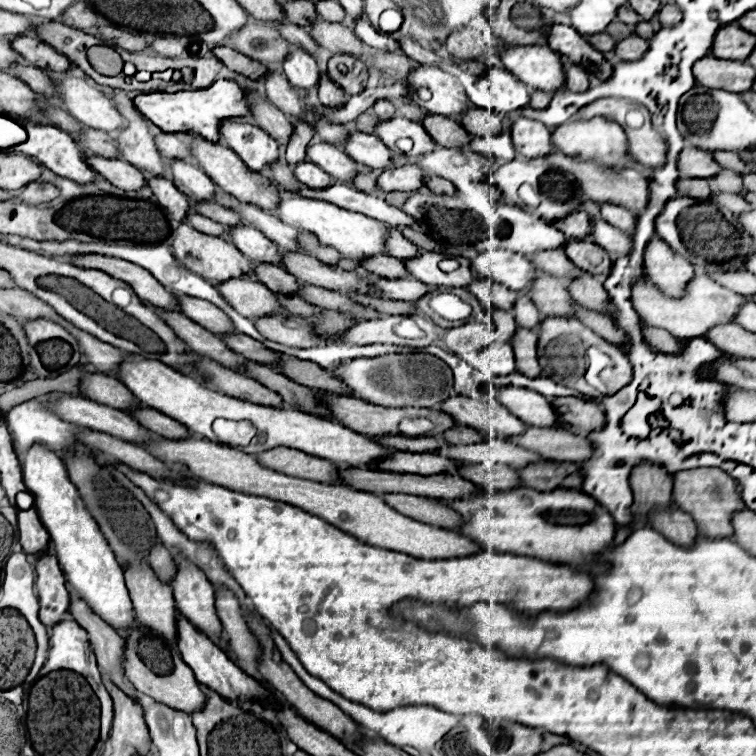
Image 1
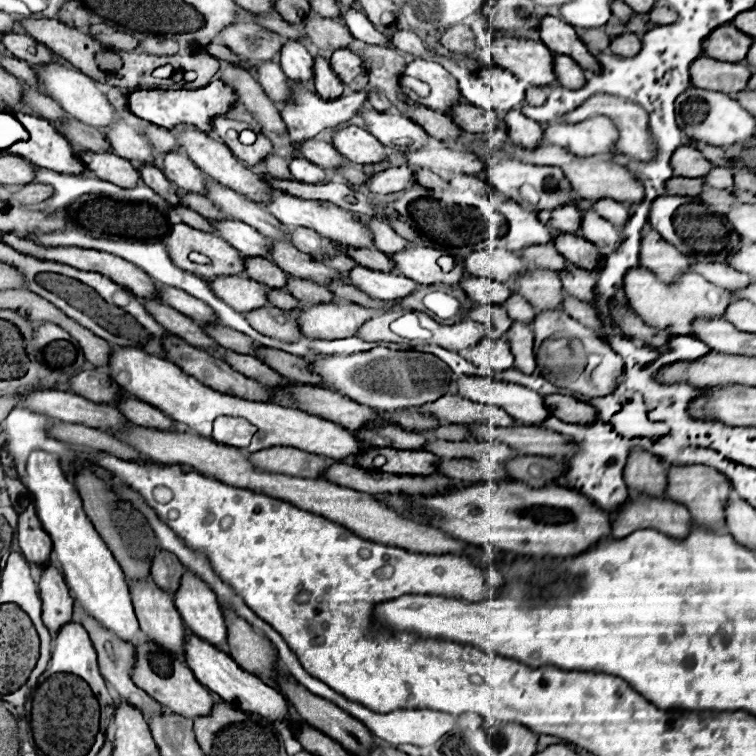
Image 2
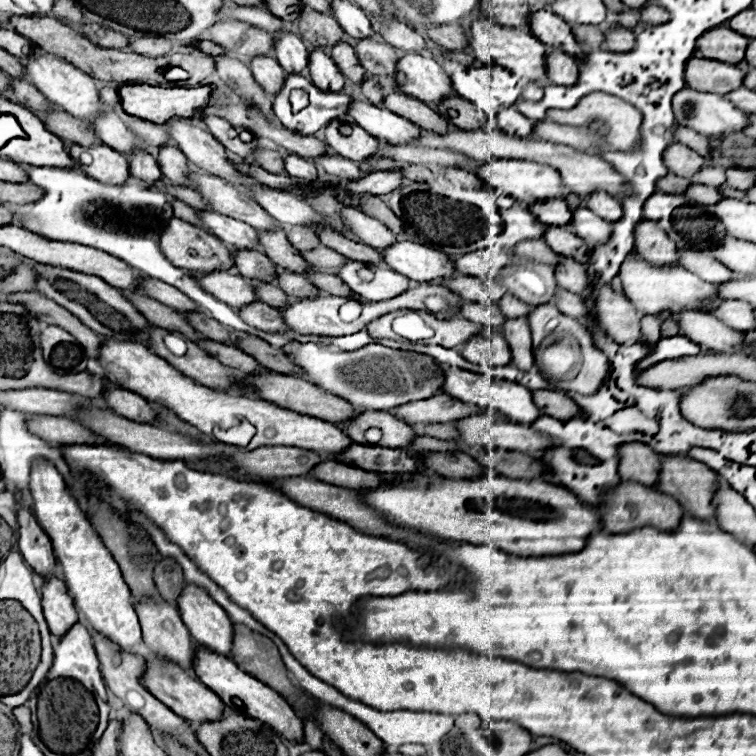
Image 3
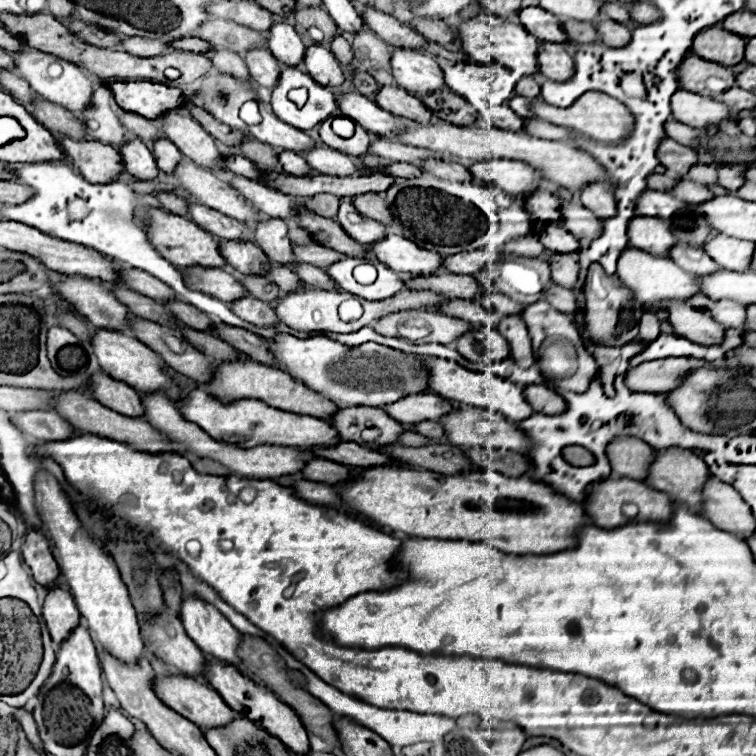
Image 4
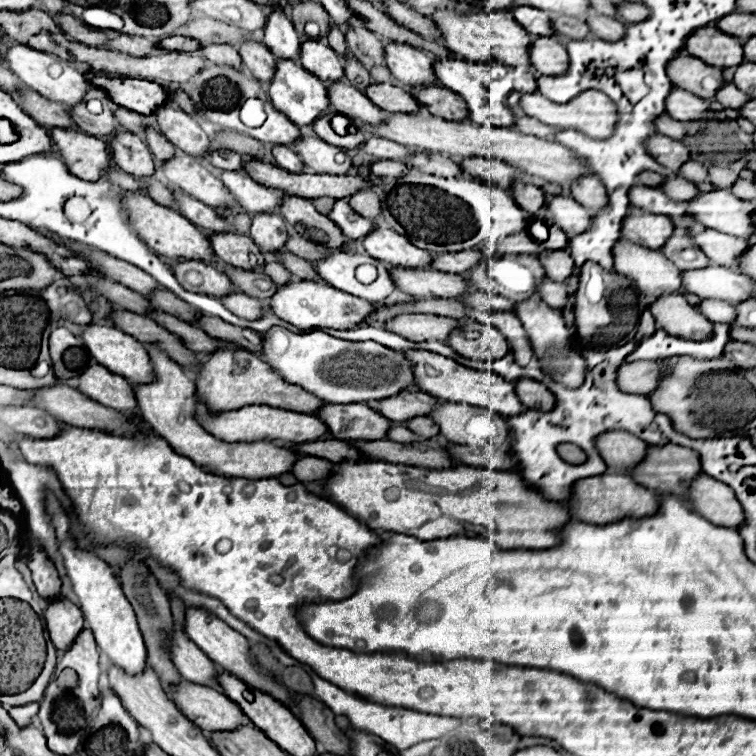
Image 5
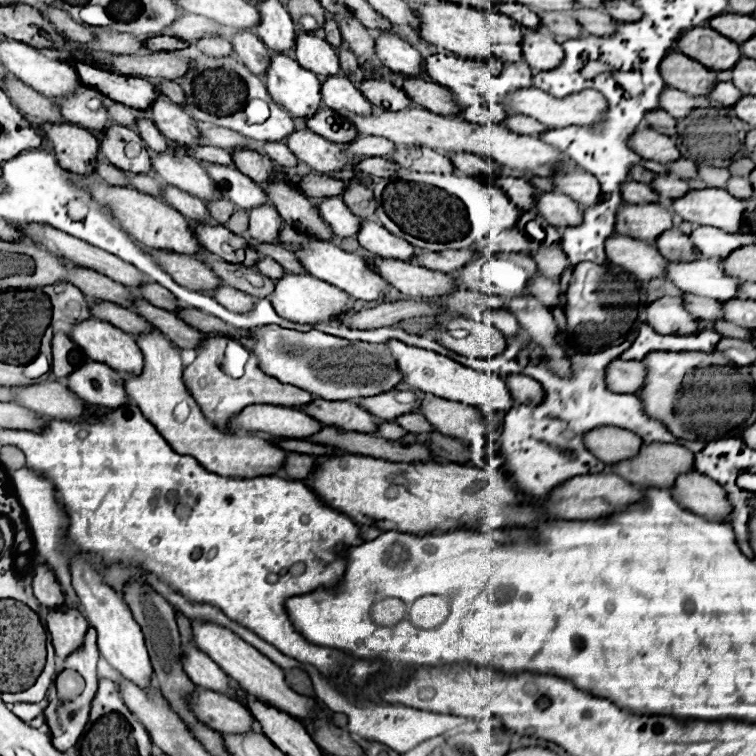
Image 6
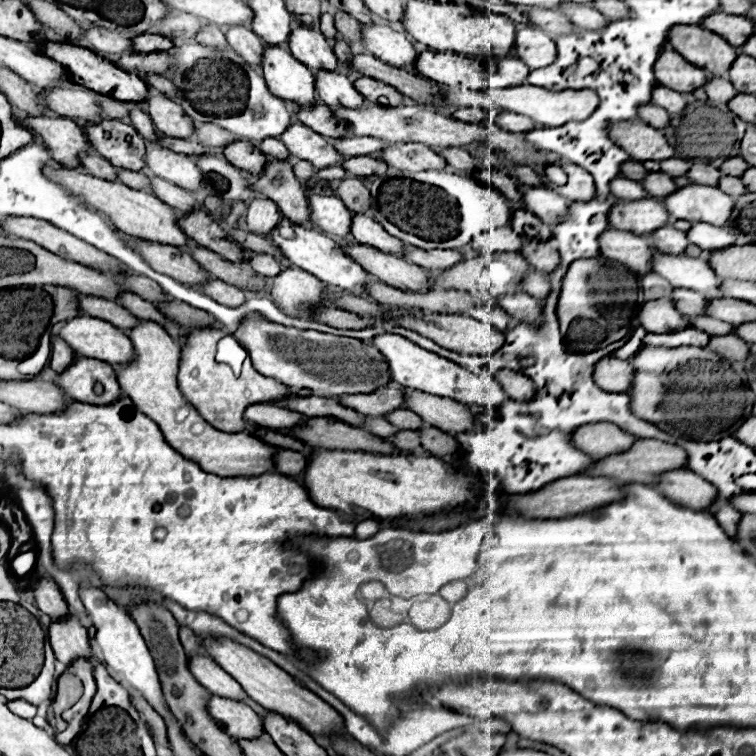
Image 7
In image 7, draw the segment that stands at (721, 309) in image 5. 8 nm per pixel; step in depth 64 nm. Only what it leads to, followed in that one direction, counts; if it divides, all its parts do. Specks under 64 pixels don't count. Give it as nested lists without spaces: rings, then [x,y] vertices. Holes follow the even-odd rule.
[[[674,288],[672,302],[676,310],[680,310],[684,316],[704,316],[704,308],[708,304],[708,300],[700,292],[686,288]]]

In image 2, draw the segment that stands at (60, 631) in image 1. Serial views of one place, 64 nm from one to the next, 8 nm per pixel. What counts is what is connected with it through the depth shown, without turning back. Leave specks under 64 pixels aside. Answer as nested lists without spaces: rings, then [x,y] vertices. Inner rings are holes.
[[[70,622],[70,624],[66,624],[66,626],[60,628],[60,632],[58,632],[58,636],[56,636],[56,646],[54,646],[54,652],[52,652],[52,660],[50,660],[50,664],[48,664],[48,668],[46,668],[46,672],[44,672],[42,676],[48,678],[48,676],[52,676],[52,674],[56,674],[56,672],[76,674],[76,676],[80,676],[80,678],[90,686],[90,690],[96,694],[96,698],[98,698],[98,702],[100,702],[102,716],[106,716],[106,726],[108,726],[108,720],[110,720],[110,716],[112,716],[112,712],[114,712],[114,702],[112,702],[112,698],[110,698],[110,694],[108,694],[108,690],[106,690],[106,684],[104,684],[102,676],[100,676],[100,672],[98,672],[96,650],[92,648],[92,642],[90,642],[90,638],[88,638],[88,632],[86,632],[84,626],[78,624],[78,622]]]

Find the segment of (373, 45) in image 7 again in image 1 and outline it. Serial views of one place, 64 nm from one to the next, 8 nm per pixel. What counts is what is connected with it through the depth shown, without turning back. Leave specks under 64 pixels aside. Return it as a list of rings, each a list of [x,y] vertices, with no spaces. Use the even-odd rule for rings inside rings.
[[[418,64],[410,74],[408,74],[408,84],[410,88],[410,98],[426,108],[426,112],[432,114],[442,114],[442,116],[458,116],[462,110],[468,110],[472,104],[466,98],[466,92],[462,84],[458,82],[456,76],[444,72],[438,66],[426,66]],[[426,86],[430,90],[430,98],[422,100],[414,88]]]

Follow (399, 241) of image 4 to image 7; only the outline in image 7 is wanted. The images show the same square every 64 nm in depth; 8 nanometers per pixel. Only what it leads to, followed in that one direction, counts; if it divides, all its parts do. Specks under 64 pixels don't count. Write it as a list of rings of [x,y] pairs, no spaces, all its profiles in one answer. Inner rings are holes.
[[[354,214],[352,216],[350,232],[356,238],[356,242],[366,242],[368,246],[374,246],[386,254],[388,252],[390,254],[402,254],[402,250],[404,250],[404,244],[398,242],[398,238],[386,234],[386,230],[382,230],[382,226],[378,226],[378,222],[368,218],[366,214]]]

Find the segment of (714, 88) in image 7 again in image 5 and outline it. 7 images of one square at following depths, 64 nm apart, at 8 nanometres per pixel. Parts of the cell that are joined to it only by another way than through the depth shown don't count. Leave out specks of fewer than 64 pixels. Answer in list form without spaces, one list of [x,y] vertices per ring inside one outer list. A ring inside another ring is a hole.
[[[724,84],[724,86],[718,90],[718,94],[714,96],[714,100],[720,102],[724,108],[734,108],[734,110],[738,110],[742,104],[746,104],[746,102],[750,100],[750,96],[744,94],[744,92],[740,92],[734,84]]]

